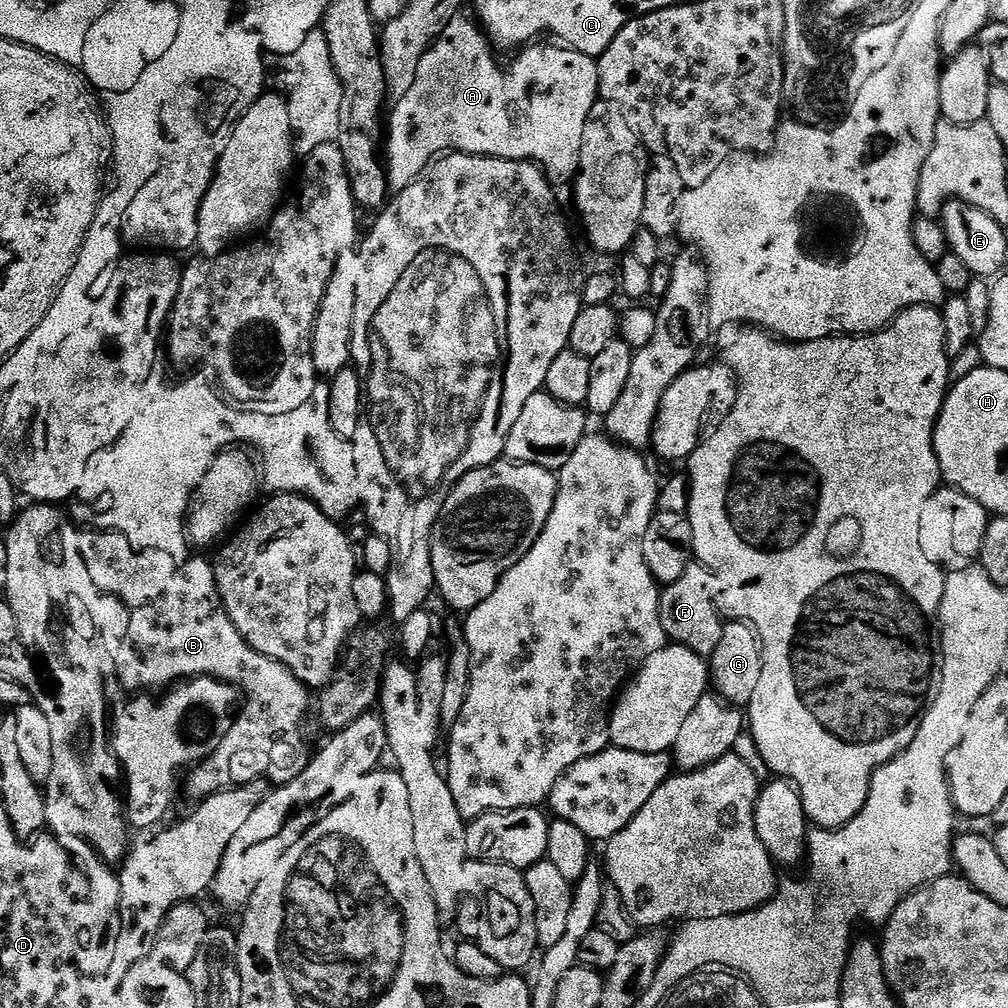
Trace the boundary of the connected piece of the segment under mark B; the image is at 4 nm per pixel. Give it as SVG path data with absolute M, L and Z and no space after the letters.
M86 548L86 554L86 567L98 590L109 596L117 596L130 610L130 634L127 638L131 652L130 666L122 670L122 677L127 681L128 687L155 687L156 684L163 684L168 690L197 676L211 676L214 680L233 684L242 693L243 699L244 696L248 699L245 704L243 701L236 719L232 721L230 734L226 734L222 746L218 746L209 760L196 765L183 777L183 795L185 792L192 802L199 802L225 788L241 782L252 782L255 776L266 775L272 767L272 776L276 782L285 779L284 768L299 769L302 764L300 751L304 748L304 732L300 727L303 726L304 715L308 712L309 685L295 676L282 662L258 654L258 650L250 647L242 634L238 634L218 594L212 564L209 561L192 560L193 558L185 559L179 564L170 558L170 554L142 550L142 566L126 566L126 554L120 552L101 554L96 548Z

